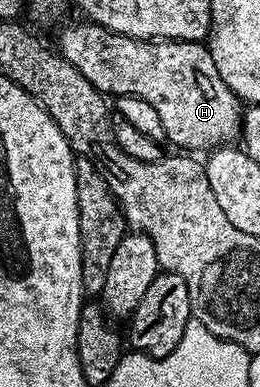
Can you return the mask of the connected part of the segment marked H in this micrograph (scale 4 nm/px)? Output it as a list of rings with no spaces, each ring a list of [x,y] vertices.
[[[82,21],[71,23],[59,35],[57,50],[63,58],[68,59],[73,66],[96,87],[98,91],[110,93],[112,96],[132,95],[141,97],[141,101],[149,101],[153,109],[161,116],[161,125],[165,125],[166,142],[176,143],[176,148],[187,153],[206,152],[224,145],[231,145],[240,138],[243,130],[243,111],[240,100],[221,81],[221,73],[217,73],[217,65],[211,56],[210,46],[202,42],[182,43],[176,39],[152,41],[150,39],[134,39],[124,35],[116,35],[100,23]]]

